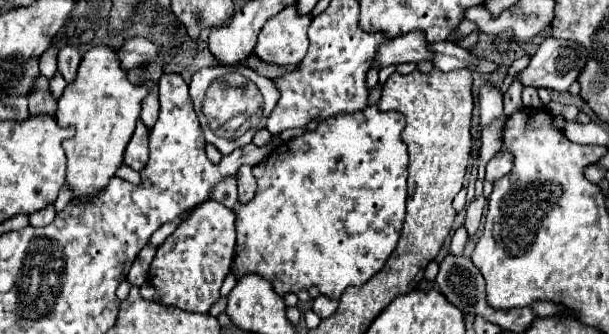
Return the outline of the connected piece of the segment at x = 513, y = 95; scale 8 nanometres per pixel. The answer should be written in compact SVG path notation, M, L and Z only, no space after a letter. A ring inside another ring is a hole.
M513 82L513 84L509 86L509 90L507 90L505 98L503 98L505 116L513 114L513 110L519 110L519 108L523 106L523 102L521 102L521 90L523 90L523 86L521 86L519 82Z

